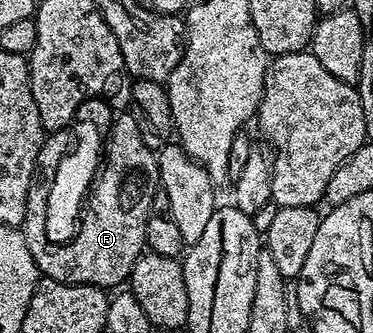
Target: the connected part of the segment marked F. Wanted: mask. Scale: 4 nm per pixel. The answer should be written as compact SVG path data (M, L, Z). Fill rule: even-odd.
M120 111L113 116L102 164L84 199L75 235L65 245L58 245L56 253L47 247L32 253L47 280L63 285L96 285L108 291L131 278L134 263L146 249L146 223L153 216L152 204L156 197L158 201L160 189L160 162L151 148L131 112Z

